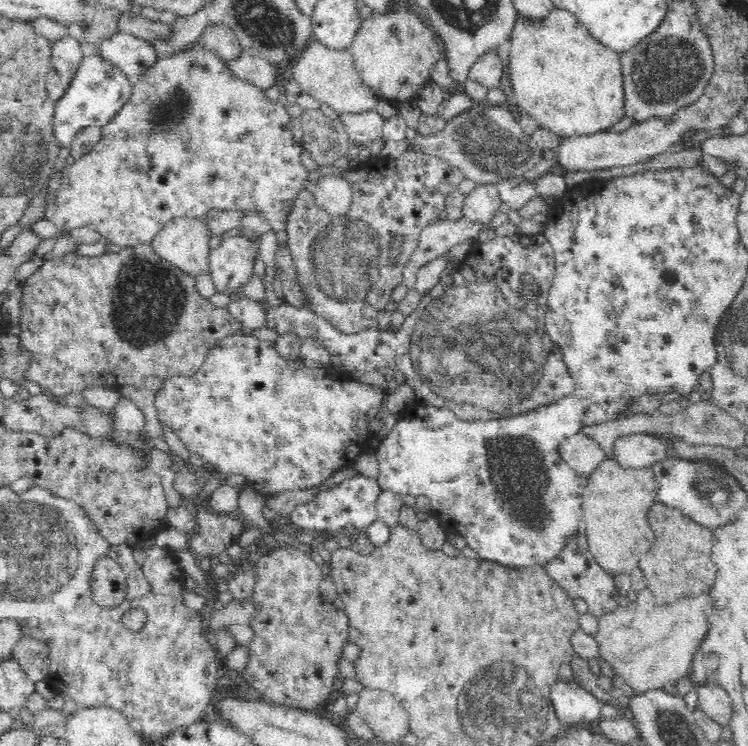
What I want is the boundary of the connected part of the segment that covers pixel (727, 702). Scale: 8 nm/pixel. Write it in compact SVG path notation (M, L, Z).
M702 680L702 685L695 686L698 693L698 709L712 717L722 727L729 724L732 714L732 700L726 690L712 680Z

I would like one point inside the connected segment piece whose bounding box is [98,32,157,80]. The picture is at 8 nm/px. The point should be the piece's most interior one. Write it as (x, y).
(131, 54)

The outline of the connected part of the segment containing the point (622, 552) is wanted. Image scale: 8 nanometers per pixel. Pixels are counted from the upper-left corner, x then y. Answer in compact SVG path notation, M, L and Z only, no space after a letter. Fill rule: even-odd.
M616 457L601 460L594 472L590 474L588 485L582 488L581 493L581 505L584 511L582 522L587 529L590 551L604 569L618 574L638 566L640 556L654 540L654 530L650 526L647 514L650 507L657 502L658 490L660 490L660 481L657 479L656 469L622 467Z

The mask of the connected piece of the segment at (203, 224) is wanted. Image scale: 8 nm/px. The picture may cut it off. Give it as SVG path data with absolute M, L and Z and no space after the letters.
M190 215L170 219L152 238L151 245L158 256L170 261L188 275L210 273L210 238L212 232L205 218L192 218Z

